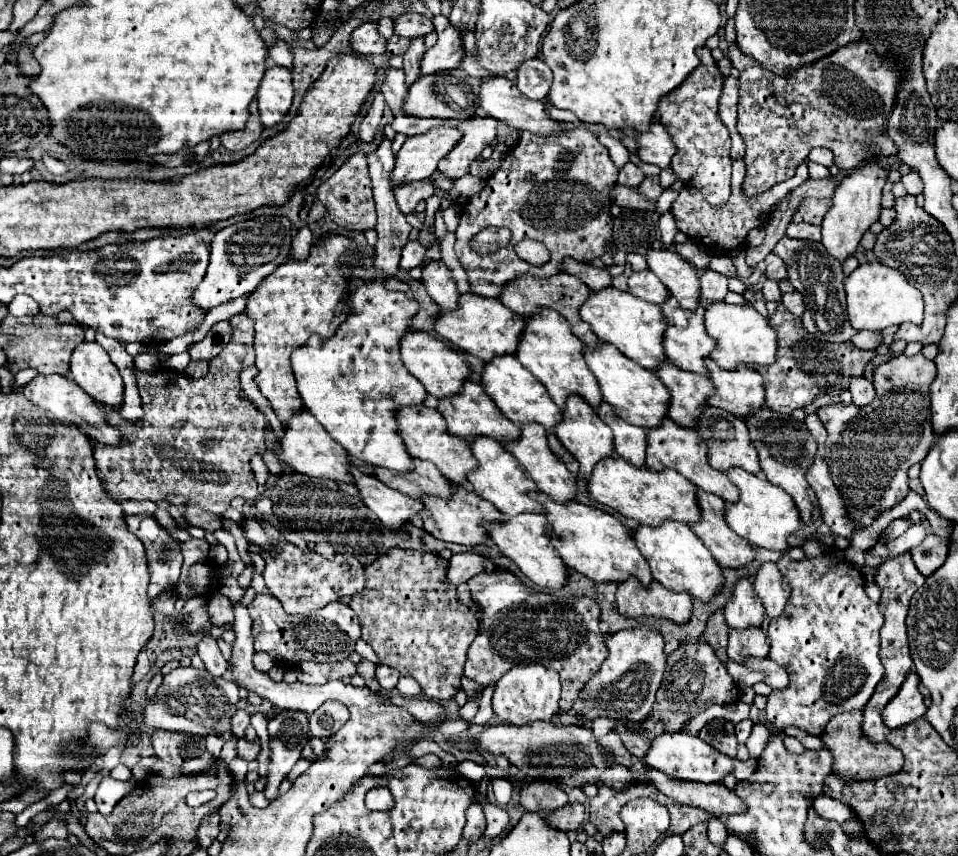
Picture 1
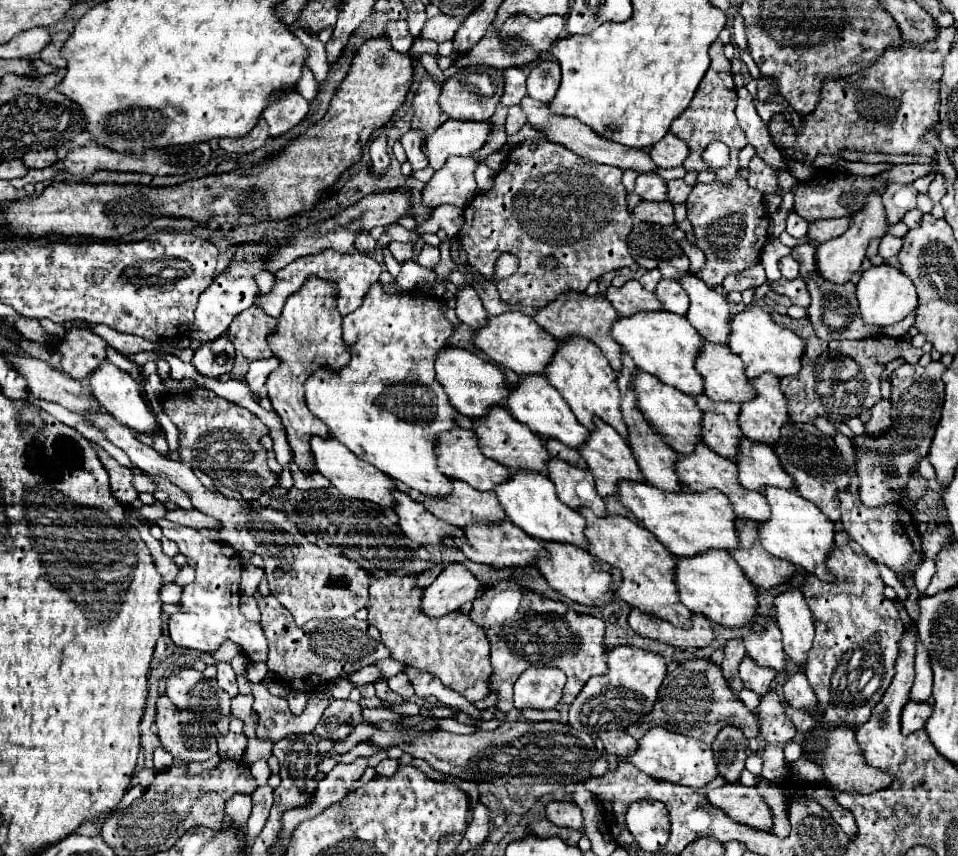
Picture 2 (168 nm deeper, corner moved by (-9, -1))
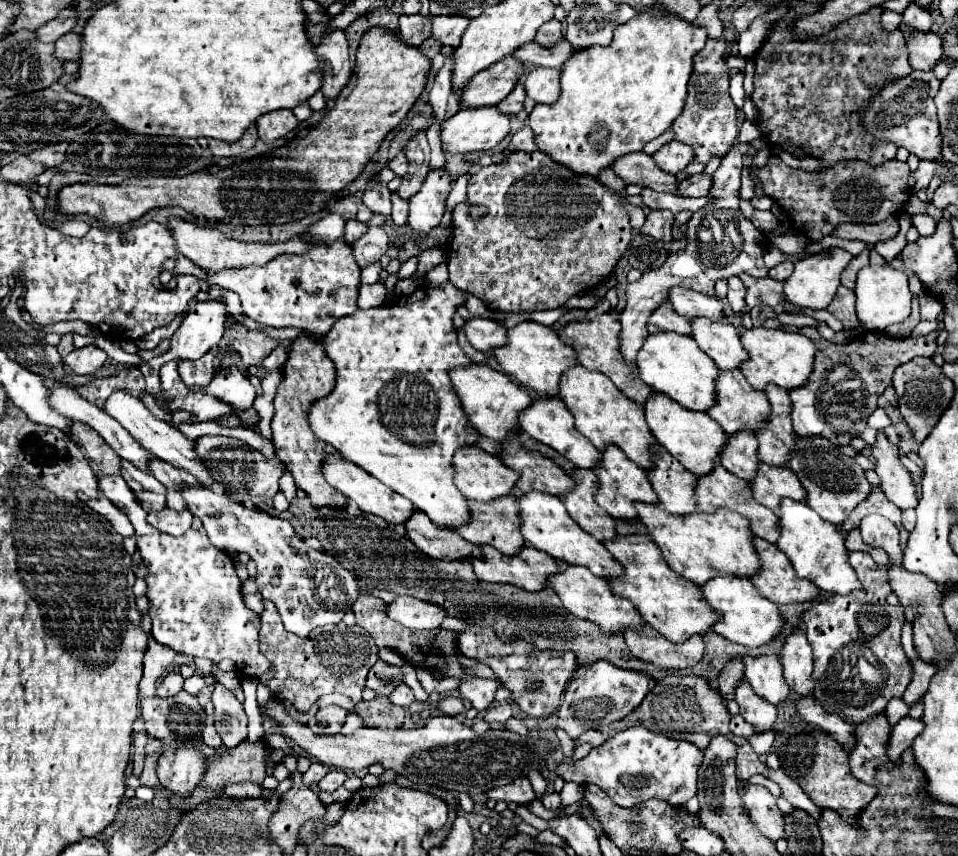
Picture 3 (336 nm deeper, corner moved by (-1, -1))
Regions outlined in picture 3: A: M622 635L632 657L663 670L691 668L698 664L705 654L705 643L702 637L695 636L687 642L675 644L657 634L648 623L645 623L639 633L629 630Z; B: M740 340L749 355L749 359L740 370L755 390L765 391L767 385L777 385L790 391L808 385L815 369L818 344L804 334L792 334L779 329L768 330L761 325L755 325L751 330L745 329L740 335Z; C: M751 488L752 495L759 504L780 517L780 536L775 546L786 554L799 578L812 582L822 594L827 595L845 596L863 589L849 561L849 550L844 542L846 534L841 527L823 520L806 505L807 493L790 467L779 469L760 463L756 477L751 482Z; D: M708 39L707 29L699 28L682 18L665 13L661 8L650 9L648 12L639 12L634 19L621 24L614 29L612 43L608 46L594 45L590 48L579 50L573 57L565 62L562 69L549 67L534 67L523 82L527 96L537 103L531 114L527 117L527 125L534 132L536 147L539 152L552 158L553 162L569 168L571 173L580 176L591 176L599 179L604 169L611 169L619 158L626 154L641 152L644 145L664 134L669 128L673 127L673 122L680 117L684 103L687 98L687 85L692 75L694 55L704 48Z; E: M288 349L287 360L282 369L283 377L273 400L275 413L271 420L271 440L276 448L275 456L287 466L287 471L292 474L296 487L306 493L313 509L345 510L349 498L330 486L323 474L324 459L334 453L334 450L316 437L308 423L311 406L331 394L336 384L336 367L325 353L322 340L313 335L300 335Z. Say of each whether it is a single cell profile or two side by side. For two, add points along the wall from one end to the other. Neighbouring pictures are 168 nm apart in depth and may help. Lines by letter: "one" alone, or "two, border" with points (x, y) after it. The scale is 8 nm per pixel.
A: one
B: one
C: two, border (804, 501), (785, 497), (779, 503), (777, 512)
D: two, border (561, 69), (559, 97), (552, 103), (537, 103)
E: one

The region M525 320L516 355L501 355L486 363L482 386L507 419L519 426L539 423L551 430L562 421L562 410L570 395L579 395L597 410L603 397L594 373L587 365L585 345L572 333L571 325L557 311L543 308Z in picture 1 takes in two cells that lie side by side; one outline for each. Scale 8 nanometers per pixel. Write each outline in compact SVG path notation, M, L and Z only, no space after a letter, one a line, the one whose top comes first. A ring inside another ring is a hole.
M543 308L524 320L525 329L514 357L547 388L551 399L561 410L566 409L570 395L579 395L592 409L597 410L603 402L600 385L584 357L585 345L572 333L567 319L553 309Z
M514 355L495 357L490 363L486 363L484 368L482 386L507 419L519 424L519 426L526 423L539 423L546 430L551 430L562 421L562 410L551 399L547 388L531 371L521 365L521 362Z

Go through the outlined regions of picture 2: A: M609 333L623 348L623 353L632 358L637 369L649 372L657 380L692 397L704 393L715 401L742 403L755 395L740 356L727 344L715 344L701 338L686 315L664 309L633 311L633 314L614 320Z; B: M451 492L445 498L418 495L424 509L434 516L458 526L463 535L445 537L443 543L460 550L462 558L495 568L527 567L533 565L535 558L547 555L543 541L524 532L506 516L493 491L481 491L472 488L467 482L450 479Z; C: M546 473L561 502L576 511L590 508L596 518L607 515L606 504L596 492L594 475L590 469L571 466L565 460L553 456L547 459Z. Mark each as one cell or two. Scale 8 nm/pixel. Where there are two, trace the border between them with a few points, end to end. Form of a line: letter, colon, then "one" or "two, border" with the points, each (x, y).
A: two, border (701, 338), (701, 346), (695, 355), (694, 367), (700, 376), (704, 392)
B: two, border (506, 517), (501, 520), (474, 521), (462, 529)
C: one

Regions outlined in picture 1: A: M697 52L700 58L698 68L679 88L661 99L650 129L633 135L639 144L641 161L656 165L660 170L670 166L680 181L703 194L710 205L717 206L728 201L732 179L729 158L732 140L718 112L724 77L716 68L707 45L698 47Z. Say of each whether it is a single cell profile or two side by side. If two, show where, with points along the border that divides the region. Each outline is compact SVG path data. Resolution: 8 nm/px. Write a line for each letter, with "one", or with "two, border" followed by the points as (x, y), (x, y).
A: two, border (654, 122), (656, 121), (662, 125), (675, 145), (676, 151), (670, 158), (670, 165)

